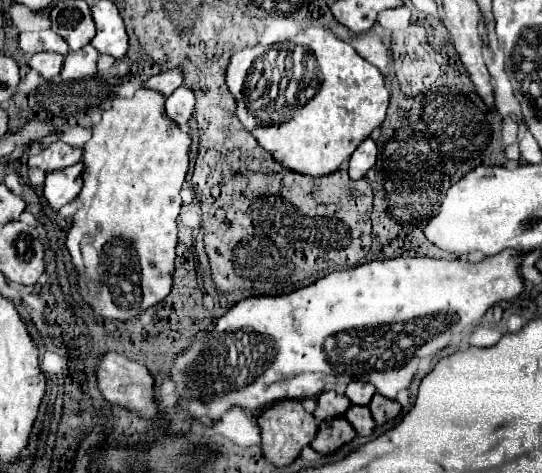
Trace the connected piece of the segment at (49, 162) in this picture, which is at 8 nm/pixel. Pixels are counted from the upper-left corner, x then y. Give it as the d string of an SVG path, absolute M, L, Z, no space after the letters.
M54 141L52 147L28 159L28 167L38 167L44 171L56 171L76 165L82 159L82 149L74 149L62 141Z

